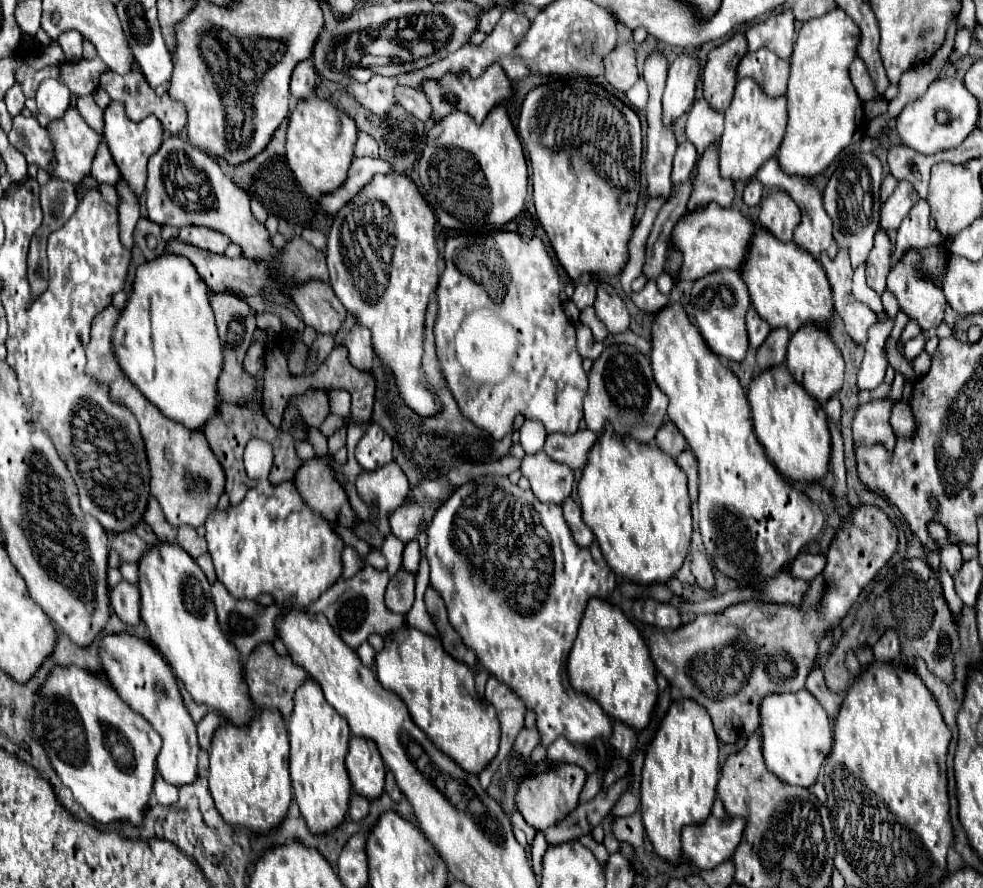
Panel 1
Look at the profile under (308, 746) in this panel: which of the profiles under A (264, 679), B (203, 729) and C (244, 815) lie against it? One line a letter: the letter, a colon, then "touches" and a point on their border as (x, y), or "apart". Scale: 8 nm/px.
A: touches (294, 695)
B: apart
C: touches (288, 759)

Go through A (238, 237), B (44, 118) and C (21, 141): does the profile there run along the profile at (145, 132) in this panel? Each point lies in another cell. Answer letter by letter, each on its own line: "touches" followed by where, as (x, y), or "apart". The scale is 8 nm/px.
A: touches (148, 161)
B: apart
C: apart

